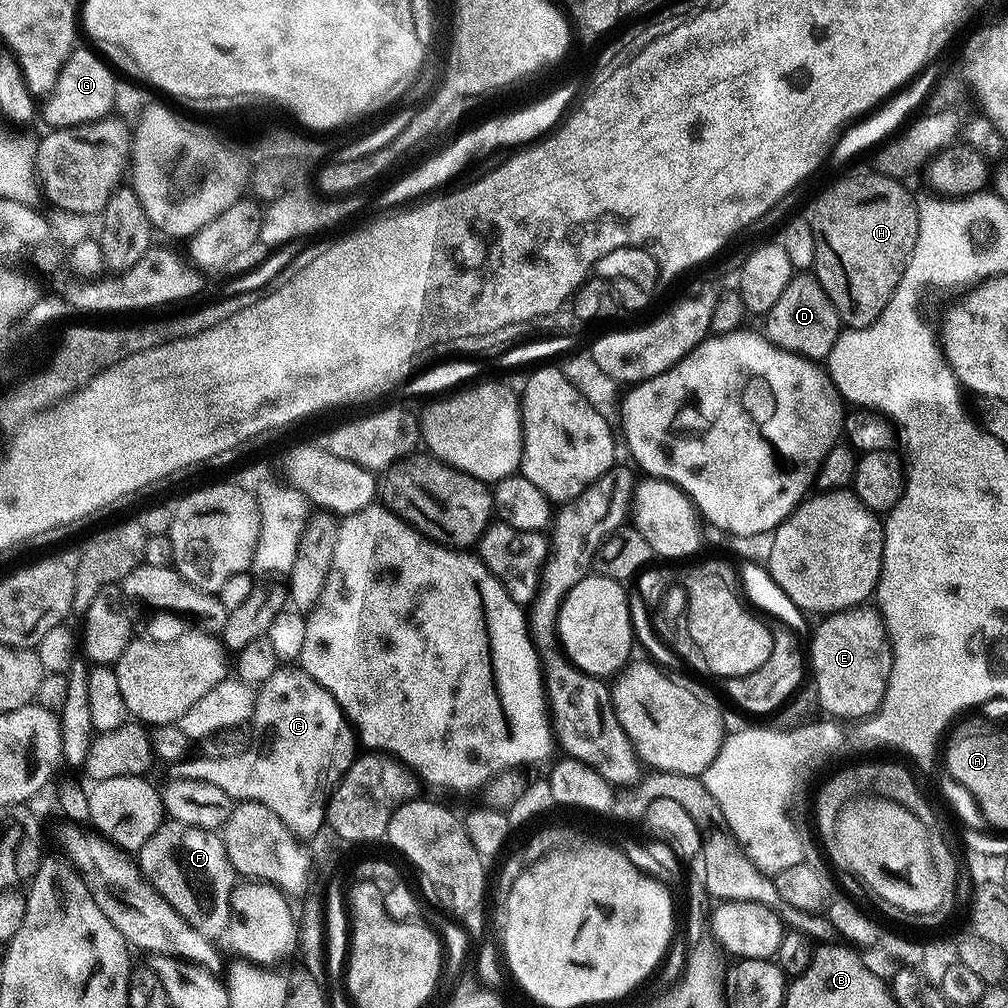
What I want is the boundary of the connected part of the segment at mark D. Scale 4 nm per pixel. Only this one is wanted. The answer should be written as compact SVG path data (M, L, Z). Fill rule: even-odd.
M796 274L792 281L782 290L778 302L763 317L763 335L767 336L775 348L805 356L808 360L827 361L834 342L840 337L842 325L838 310L834 310L834 302L822 290L815 275Z

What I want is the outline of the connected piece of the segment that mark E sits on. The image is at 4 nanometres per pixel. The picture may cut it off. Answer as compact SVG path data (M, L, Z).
M857 606L848 608L845 612L825 615L821 620L824 621L812 632L812 656L810 652L810 680L816 689L819 707L823 711L825 708L829 717L839 718L841 721L867 718L882 702L892 665L892 647L888 641L884 619L875 607Z

